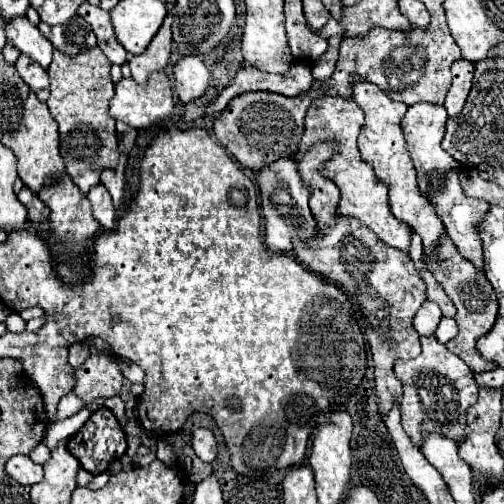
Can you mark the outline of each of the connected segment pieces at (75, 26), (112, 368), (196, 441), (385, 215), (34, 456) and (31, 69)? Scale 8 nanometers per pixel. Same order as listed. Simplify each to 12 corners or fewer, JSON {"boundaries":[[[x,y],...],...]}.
{"boundaries":[[[80,17],[38,29],[62,53],[78,55],[96,45],[92,27]],[[92,355],[76,369],[74,393],[92,403],[122,387],[118,359]],[[196,429],[192,449],[202,461],[216,457],[210,429]],[[320,95],[298,153],[336,141],[320,167],[342,191],[338,211],[408,251],[388,187],[360,157],[364,115],[354,99]],[[44,443],[30,451],[34,463],[44,463],[50,459],[50,449]],[[24,53],[16,61],[20,77],[40,101],[48,99],[46,69]]]}

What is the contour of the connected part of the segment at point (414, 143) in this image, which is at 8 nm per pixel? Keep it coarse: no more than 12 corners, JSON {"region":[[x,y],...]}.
{"region":[[410,105],[402,131],[418,187],[458,251],[484,267],[476,223],[460,163],[442,147],[448,113]]}

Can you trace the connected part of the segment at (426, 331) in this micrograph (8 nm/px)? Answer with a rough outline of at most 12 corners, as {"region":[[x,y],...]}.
{"region":[[424,303],[414,317],[420,335],[434,335],[440,309]]}

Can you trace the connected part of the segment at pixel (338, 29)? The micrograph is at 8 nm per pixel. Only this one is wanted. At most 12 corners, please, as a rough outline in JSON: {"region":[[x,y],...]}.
{"region":[[330,17],[320,31],[322,39],[332,35],[344,35],[342,27],[336,19]]}

